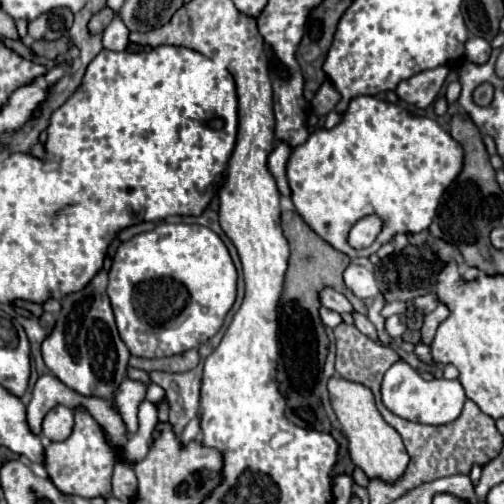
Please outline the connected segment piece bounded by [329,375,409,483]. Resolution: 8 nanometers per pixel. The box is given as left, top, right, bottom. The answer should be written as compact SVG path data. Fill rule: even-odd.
M339 375L329 379L329 397L331 405L341 421L341 429L349 439L349 453L357 467L365 471L369 479L381 479L383 483L395 483L409 465L409 455L405 451L401 435L381 417L375 407L375 397L371 389L361 383L345 381Z

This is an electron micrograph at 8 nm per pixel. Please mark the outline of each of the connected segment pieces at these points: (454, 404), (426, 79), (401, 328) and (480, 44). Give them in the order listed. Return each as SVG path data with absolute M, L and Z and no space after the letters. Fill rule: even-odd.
M405 361L395 363L385 373L381 393L383 393L383 403L387 405L389 411L393 411L395 415L399 415L403 419L425 423L425 425L445 425L445 423L455 421L461 415L463 403L467 401L459 379L429 379L429 381L425 381Z
M445 65L437 67L437 69L421 71L421 73L409 77L409 79L401 81L397 85L395 93L405 103L411 103L419 109L425 109L435 101L435 97L437 97L437 93L439 93L447 75L449 75L449 69Z
M393 315L393 317L389 317L387 323L385 323L385 327L387 327L387 331L389 331L391 337L399 339L399 337L405 333L405 329L407 329L407 325L405 325L405 315Z
M471 37L467 43L465 43L465 49L467 49L467 59L471 63L477 63L477 65L483 65L489 61L489 55L491 55L491 45L487 41L483 41L481 37Z

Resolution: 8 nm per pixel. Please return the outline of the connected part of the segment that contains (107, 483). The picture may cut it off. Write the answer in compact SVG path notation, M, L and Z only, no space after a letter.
M75 409L75 427L65 441L53 441L45 447L45 471L61 493L79 495L83 499L111 497L111 475L115 461L121 461L121 451L111 447L99 423L87 413Z

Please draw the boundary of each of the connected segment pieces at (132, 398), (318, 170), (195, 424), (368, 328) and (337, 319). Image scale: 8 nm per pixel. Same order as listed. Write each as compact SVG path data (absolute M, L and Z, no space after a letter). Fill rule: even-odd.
M125 379L123 383L119 383L117 391L115 391L115 405L119 409L121 419L125 421L125 427L129 433L137 433L137 407L139 401L145 399L145 385L141 381L133 381L133 379Z
M355 97L337 127L333 127L331 131L315 131L303 145L295 147L287 163L287 179L293 191L293 205L297 213L305 219L305 223L321 239L353 259L377 253L379 247L391 241L397 233L419 233L427 229L437 213L441 195L461 173L461 167L461 145L453 137L449 137L449 133L443 131L437 121L411 115L407 109L401 109L399 105L393 105L389 101L381 101L375 97ZM367 215L377 215L383 221L383 231L377 235L371 247L357 251L347 243L347 235L349 229Z
M195 417L195 421L189 421L189 425L185 427L185 431L181 435L181 445L187 445L197 439L199 439L199 417Z
M353 313L353 317L355 317L355 327L357 327L361 333L365 333L369 339L375 339L375 341L377 341L375 325L373 325L365 315L361 315L361 313Z
M321 307L319 313L321 313L321 321L323 321L325 327L337 327L337 325L343 321L339 313L335 313L335 311L327 309L327 307Z

